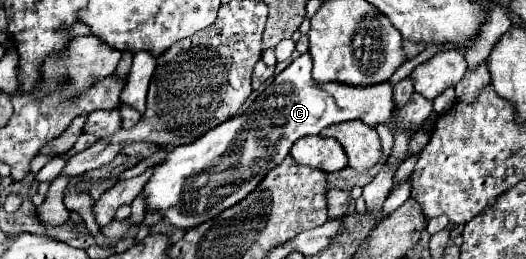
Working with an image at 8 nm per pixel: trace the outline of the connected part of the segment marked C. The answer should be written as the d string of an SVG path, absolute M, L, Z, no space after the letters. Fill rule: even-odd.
M310 53L300 55L264 89L262 95L268 97L256 101L256 117L236 115L198 141L168 151L142 189L146 211L158 211L168 225L188 231L250 195L266 173L286 159L300 137L318 135L328 125L354 119L376 127L386 123L396 109L394 87L388 83L372 85L372 89L348 89L348 85L336 83L318 85L310 73Z

